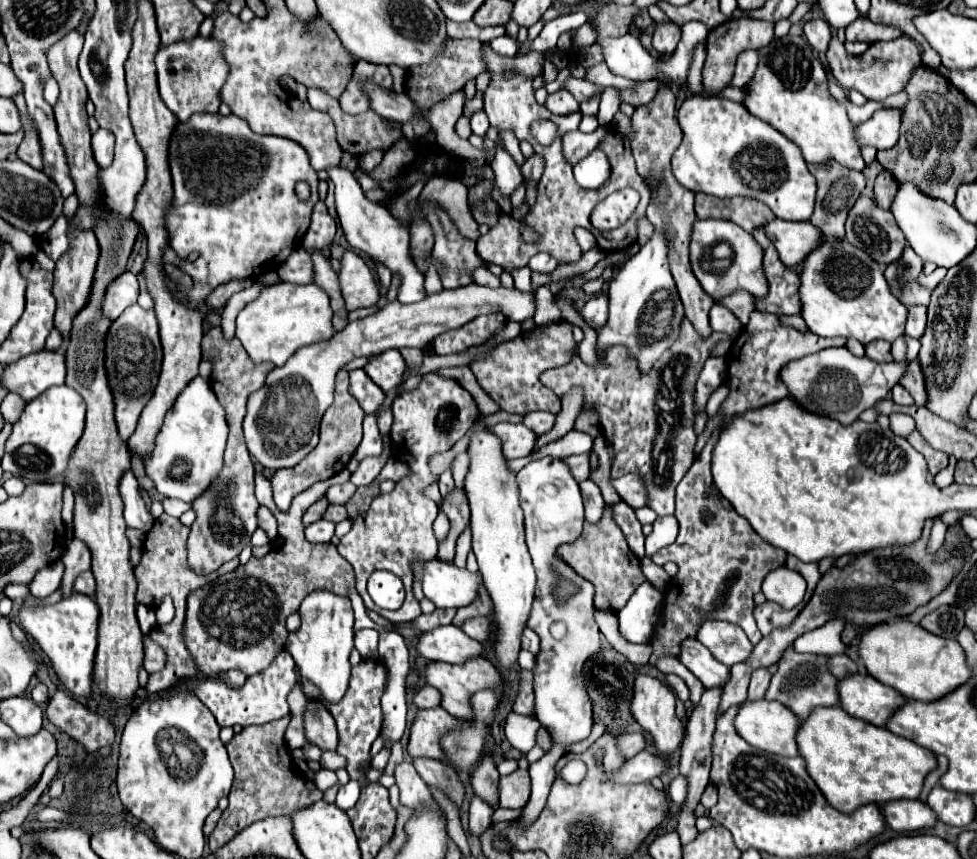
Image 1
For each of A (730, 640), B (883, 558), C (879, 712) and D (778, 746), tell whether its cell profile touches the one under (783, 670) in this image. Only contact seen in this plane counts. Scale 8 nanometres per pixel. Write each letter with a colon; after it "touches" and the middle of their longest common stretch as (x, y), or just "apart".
A: apart
B: touches (783, 652)
C: touches (838, 692)
D: touches (784, 706)

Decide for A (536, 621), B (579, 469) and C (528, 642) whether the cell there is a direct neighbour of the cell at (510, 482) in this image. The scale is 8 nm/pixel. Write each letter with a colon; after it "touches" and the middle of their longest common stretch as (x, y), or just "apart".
A: touches (527, 549)
B: apart
C: touches (520, 638)

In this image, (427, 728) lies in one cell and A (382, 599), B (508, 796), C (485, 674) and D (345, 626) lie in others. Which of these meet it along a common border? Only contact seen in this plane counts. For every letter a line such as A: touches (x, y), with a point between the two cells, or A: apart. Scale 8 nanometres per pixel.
A: apart
B: apart
C: touches (451, 714)
D: apart

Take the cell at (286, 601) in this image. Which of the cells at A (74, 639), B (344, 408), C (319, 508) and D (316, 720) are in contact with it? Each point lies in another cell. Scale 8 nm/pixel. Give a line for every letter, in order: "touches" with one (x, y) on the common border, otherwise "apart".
A: apart
B: touches (312, 485)
C: touches (307, 508)
D: apart

